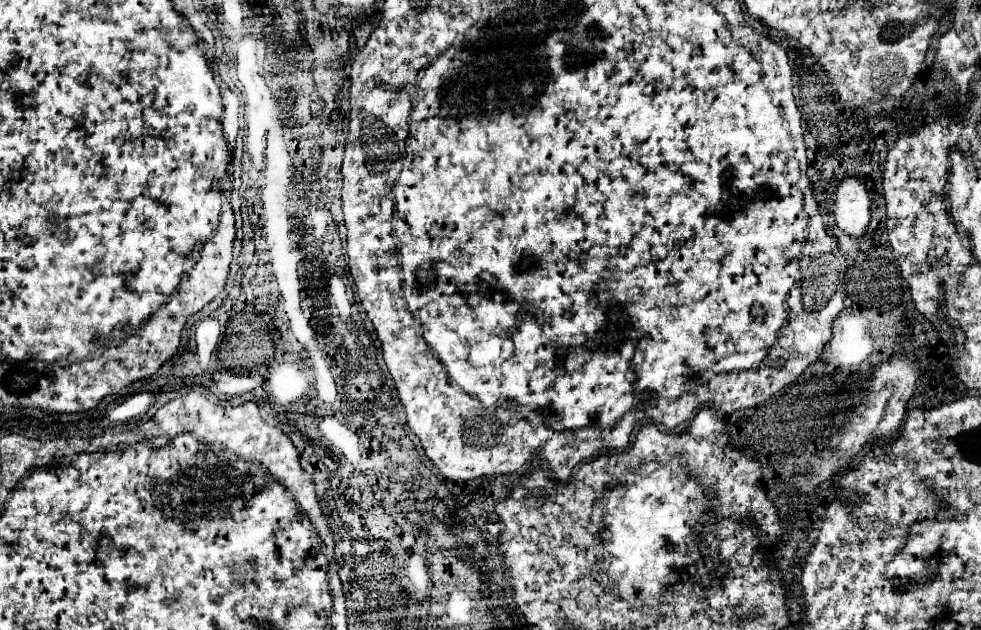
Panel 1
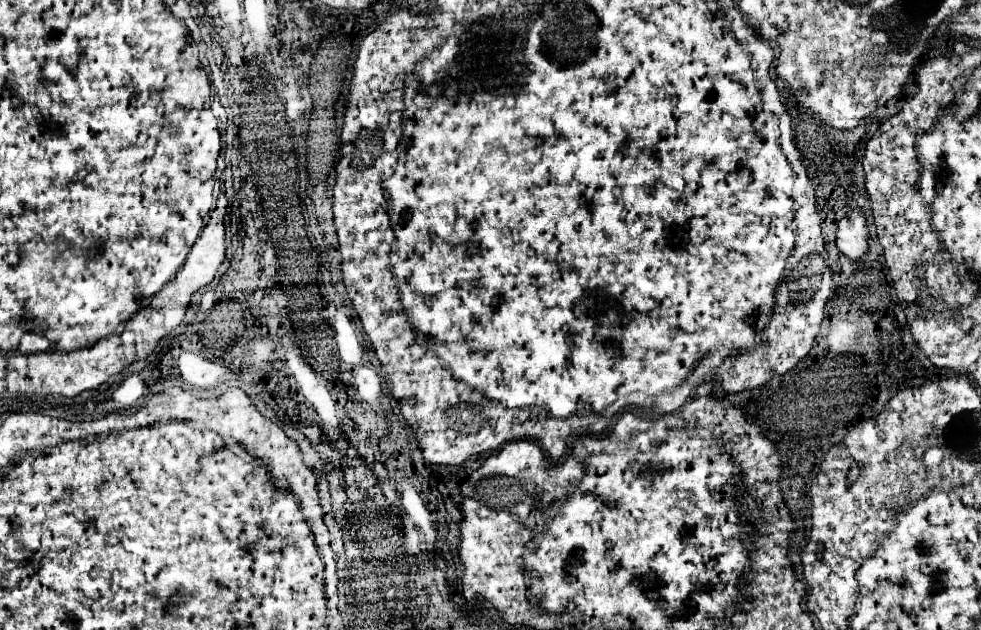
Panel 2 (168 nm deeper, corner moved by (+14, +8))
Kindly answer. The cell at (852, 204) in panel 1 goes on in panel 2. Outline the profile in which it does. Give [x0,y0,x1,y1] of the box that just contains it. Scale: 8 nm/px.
[836,212,868,262]

